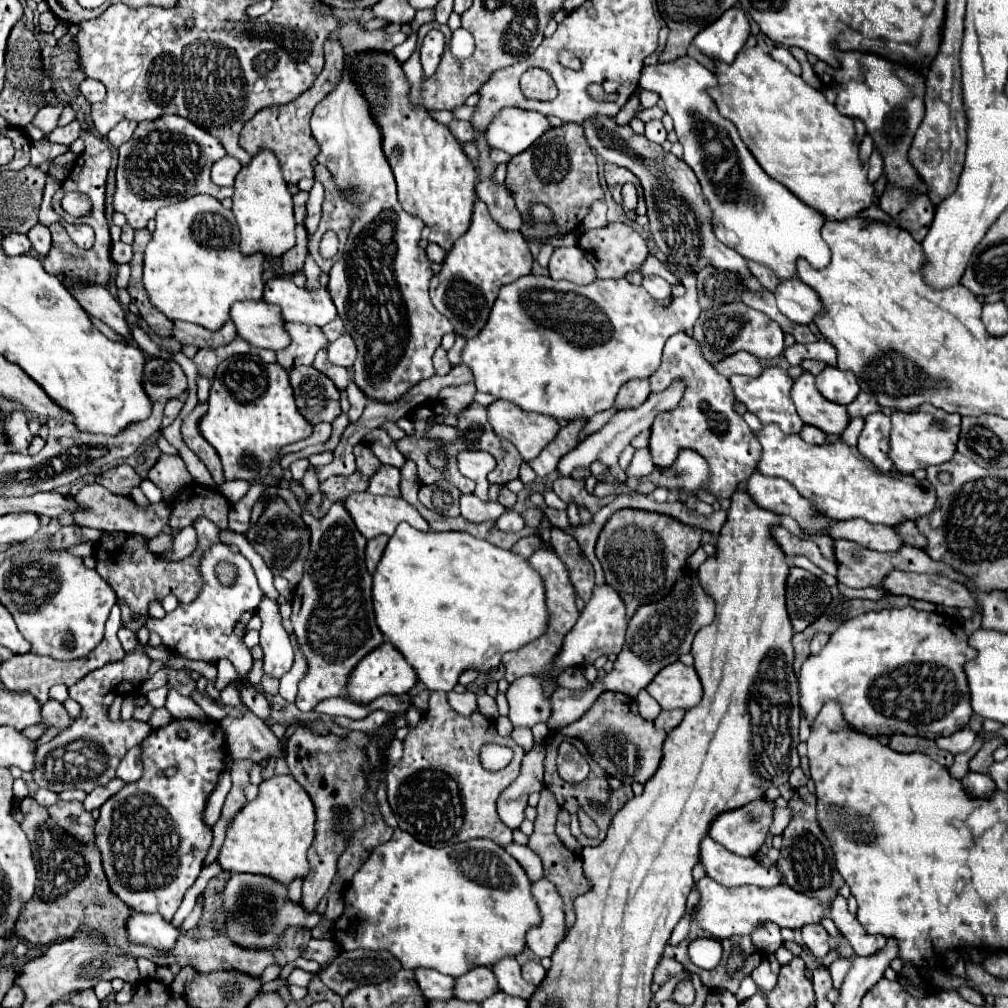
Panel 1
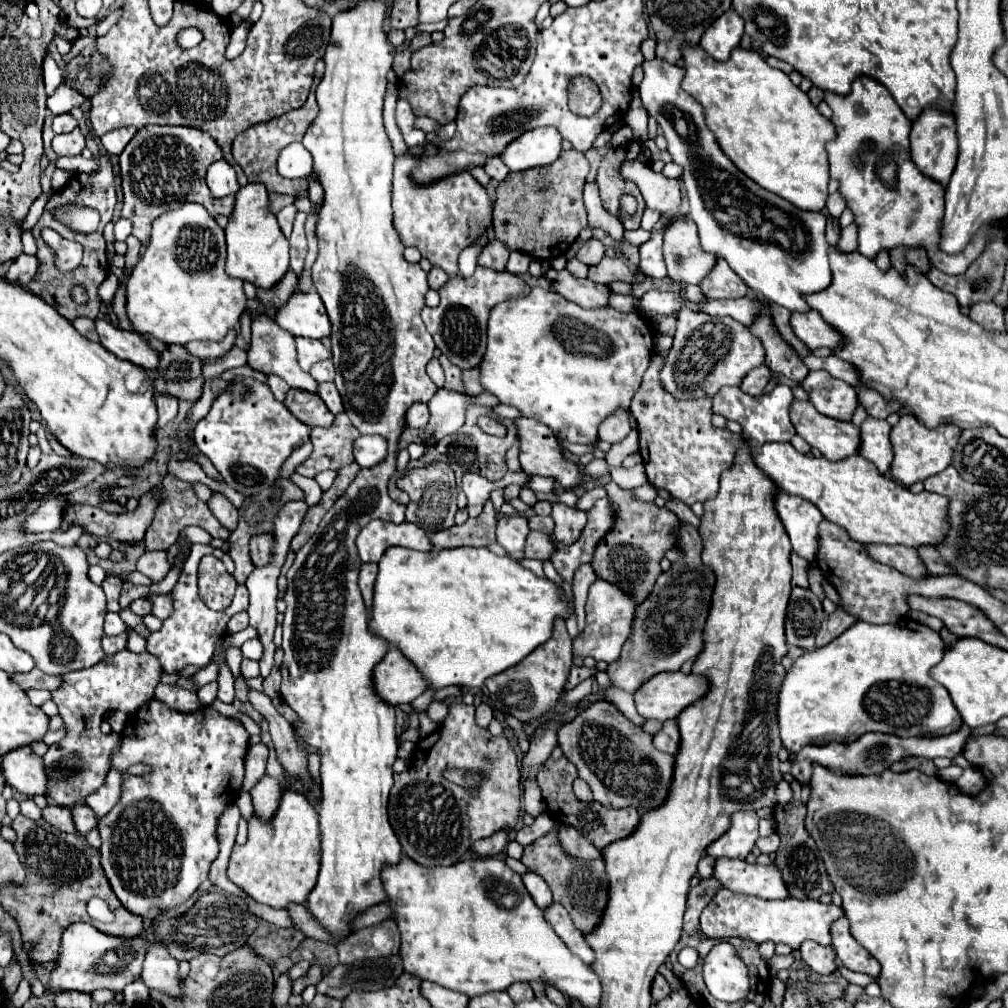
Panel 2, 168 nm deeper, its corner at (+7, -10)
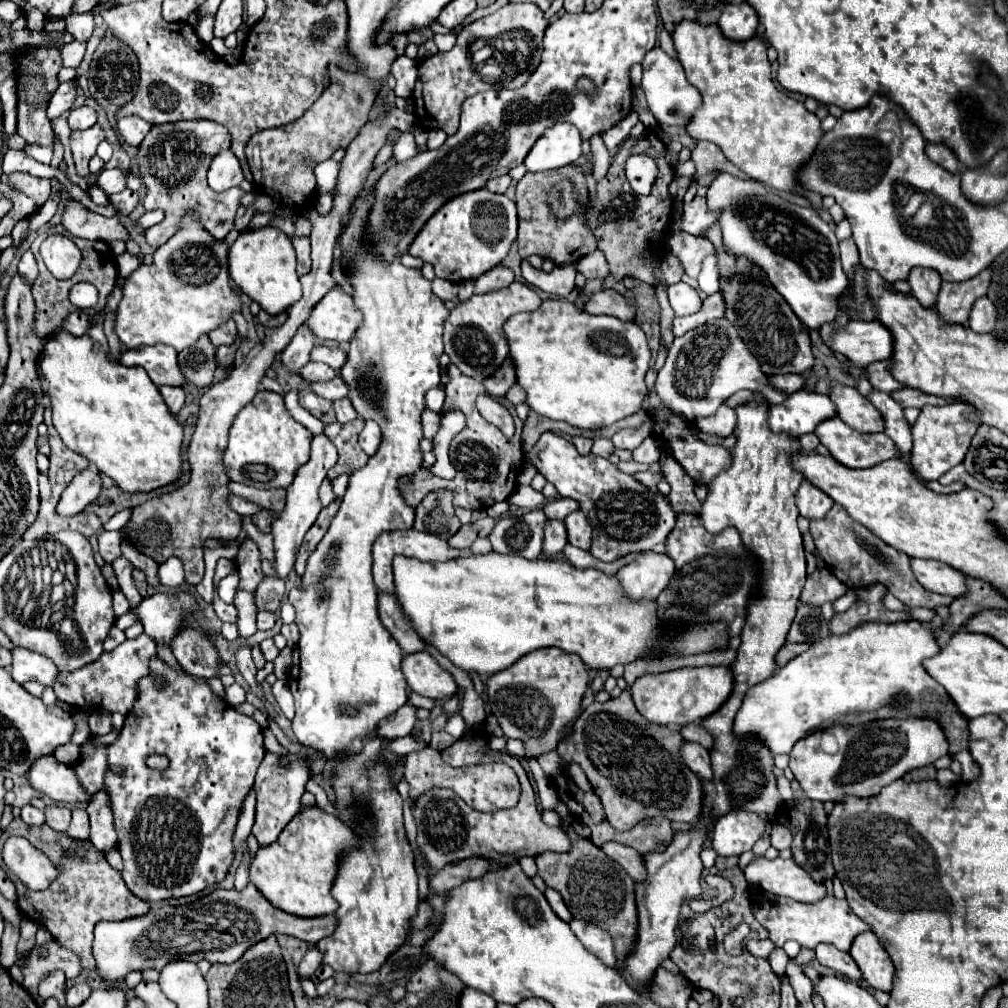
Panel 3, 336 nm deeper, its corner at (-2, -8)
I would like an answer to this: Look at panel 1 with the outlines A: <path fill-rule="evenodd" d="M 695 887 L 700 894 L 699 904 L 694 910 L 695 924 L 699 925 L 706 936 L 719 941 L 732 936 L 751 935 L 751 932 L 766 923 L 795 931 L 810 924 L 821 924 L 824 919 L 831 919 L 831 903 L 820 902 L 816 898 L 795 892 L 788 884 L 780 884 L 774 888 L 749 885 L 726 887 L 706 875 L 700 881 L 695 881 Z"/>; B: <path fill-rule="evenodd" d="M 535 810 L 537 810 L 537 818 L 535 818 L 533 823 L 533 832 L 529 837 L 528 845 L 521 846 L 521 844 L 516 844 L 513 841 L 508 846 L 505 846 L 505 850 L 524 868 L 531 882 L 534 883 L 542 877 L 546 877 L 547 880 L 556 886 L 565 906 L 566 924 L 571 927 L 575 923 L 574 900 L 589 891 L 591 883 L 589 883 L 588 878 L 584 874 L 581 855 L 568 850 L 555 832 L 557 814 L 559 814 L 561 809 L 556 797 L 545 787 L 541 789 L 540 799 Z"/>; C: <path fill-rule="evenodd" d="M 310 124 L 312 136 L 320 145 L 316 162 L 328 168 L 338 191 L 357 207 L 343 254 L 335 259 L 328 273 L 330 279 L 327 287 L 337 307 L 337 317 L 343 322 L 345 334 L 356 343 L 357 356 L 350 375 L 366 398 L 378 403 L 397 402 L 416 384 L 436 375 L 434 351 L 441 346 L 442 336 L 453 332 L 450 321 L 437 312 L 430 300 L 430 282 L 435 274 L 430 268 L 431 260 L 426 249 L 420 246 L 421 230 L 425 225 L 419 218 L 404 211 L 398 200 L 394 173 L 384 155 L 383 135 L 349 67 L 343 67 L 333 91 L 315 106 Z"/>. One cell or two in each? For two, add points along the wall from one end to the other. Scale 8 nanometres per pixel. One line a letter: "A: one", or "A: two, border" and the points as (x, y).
A: one
B: two, border (527, 845), (541, 860), (544, 876)
C: one

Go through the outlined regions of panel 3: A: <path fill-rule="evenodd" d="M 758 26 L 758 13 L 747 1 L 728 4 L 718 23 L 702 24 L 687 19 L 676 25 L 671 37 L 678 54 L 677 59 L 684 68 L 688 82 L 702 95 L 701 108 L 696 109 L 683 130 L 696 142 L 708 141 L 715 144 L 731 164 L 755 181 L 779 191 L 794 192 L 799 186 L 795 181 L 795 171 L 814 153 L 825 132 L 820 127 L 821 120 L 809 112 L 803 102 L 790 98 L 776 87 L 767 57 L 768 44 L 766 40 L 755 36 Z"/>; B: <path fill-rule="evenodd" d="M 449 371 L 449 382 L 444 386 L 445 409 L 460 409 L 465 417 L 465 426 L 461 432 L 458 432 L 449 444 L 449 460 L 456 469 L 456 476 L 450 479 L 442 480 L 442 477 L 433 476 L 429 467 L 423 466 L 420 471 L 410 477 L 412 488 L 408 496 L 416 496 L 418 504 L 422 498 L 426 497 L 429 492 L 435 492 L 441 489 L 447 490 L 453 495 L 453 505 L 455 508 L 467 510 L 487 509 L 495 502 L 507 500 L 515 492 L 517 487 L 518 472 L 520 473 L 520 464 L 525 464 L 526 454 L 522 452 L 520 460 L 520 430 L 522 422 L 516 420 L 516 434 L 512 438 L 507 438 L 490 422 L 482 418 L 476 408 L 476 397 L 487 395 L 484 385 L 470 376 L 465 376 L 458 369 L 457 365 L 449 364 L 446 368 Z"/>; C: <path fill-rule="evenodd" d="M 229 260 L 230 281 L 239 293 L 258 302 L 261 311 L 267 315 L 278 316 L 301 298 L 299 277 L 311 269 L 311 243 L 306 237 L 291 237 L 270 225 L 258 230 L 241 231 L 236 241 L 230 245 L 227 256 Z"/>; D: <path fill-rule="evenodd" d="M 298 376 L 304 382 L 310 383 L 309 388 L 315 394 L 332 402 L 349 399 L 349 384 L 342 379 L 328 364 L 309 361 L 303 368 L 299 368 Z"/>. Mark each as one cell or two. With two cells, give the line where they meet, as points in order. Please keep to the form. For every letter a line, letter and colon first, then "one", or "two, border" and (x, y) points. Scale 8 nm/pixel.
A: two, border (717, 23), (721, 32), (729, 39), (742, 41), (755, 36)
B: one
C: two, border (291, 239), (296, 258), (295, 271), (298, 277)
D: two, border (337, 373), (329, 380), (310, 383)

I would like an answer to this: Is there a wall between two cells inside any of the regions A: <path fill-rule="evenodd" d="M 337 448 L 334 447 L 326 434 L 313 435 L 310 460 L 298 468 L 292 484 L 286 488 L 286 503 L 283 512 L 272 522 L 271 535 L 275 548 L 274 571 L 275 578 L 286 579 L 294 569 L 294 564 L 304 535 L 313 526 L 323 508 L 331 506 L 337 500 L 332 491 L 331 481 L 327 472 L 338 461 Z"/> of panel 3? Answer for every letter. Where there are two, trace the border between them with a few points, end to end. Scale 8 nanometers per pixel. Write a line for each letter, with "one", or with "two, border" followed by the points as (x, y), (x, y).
A: two, border (326, 478), (318, 488), (319, 503), (323, 507)

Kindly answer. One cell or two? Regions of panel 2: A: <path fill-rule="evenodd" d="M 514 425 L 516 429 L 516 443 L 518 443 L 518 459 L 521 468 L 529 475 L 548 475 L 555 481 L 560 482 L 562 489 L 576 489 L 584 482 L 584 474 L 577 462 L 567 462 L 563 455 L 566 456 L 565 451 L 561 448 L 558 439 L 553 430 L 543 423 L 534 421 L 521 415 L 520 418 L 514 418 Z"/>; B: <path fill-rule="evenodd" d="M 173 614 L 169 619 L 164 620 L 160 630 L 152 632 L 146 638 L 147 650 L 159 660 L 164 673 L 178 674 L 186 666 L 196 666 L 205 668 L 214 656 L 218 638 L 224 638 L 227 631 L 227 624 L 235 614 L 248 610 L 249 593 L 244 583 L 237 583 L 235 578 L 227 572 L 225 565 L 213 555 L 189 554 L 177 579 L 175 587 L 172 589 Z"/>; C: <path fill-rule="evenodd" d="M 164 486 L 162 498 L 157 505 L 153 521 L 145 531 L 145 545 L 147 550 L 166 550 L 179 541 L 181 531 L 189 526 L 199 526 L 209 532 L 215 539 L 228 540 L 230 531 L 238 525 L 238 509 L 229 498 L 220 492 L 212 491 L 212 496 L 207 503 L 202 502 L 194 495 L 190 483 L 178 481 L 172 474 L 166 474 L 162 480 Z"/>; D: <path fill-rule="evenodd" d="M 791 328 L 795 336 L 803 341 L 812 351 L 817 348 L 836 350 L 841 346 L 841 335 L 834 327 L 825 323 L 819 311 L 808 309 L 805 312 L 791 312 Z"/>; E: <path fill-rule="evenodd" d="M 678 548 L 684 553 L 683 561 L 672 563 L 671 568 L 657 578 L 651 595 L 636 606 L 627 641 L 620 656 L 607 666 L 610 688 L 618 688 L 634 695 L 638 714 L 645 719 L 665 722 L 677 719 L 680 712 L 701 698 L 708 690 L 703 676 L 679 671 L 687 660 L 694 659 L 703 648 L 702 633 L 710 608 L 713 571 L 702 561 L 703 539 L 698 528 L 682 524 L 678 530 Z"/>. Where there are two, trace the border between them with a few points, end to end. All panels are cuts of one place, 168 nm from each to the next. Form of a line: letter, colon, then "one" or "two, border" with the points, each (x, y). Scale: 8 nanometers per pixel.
A: one
B: two, border (205, 556), (197, 567), (197, 586), (200, 598), (211, 609), (227, 607), (239, 584)
C: two, border (206, 503), (212, 515), (226, 529), (230, 530)
D: one
E: two, border (678, 671), (661, 671), (653, 675), (634, 695)

